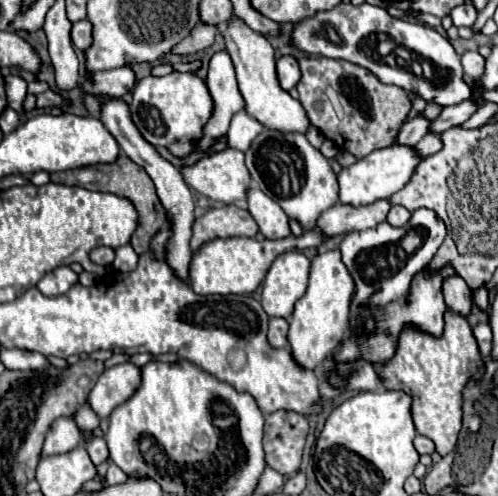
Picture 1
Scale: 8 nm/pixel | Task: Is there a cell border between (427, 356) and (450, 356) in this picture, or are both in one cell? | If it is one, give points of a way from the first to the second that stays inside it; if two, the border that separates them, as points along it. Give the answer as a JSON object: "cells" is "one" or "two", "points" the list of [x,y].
{"cells":"one","points":[[438,354]]}

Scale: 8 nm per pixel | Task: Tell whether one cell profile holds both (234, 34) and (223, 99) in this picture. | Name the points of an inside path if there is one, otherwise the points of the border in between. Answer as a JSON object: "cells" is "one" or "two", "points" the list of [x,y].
{"cells":"two","points":[[225,50],[229,53],[229,56],[231,57],[232,65],[236,72],[238,87],[241,91],[241,96],[243,96],[246,110]]}

